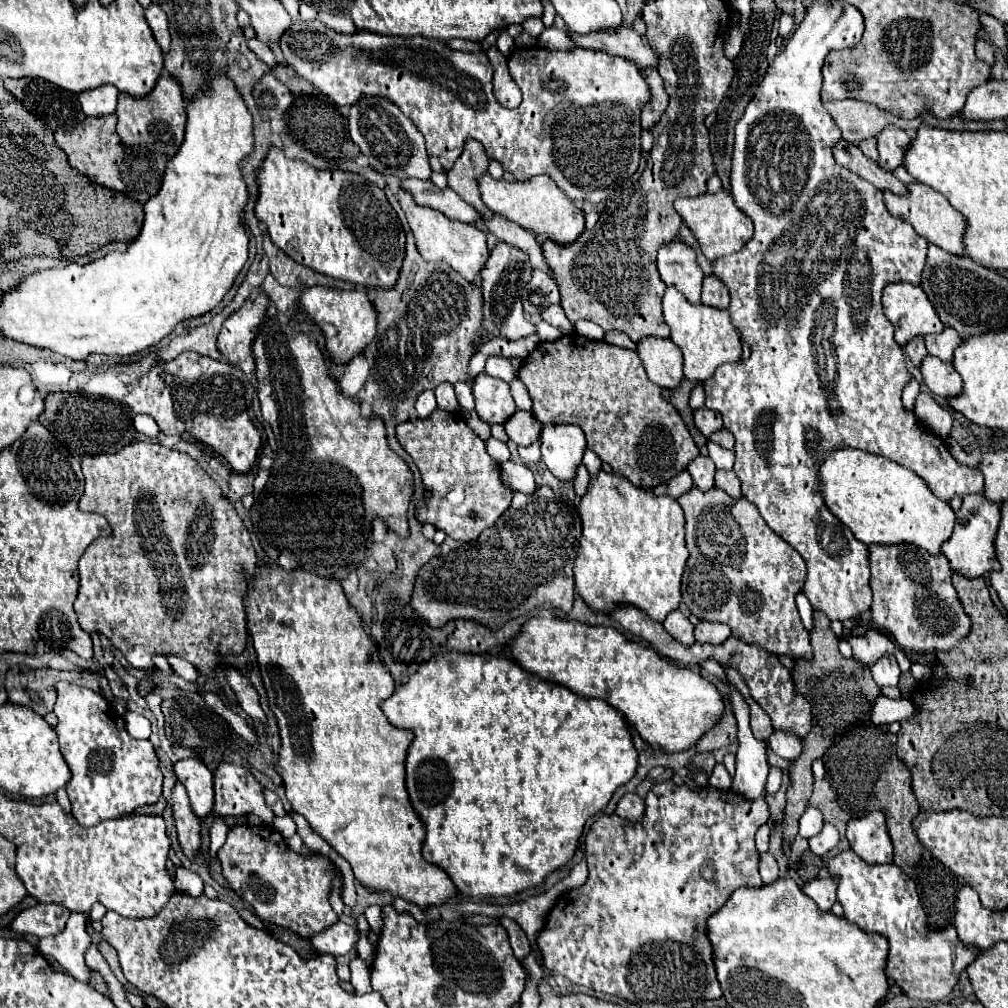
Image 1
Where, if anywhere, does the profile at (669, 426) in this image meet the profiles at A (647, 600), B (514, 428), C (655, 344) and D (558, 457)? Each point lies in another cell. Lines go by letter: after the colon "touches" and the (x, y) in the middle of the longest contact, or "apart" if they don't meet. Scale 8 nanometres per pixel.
A: touches (630, 482)
B: touches (536, 418)
C: touches (646, 372)
D: touches (570, 423)

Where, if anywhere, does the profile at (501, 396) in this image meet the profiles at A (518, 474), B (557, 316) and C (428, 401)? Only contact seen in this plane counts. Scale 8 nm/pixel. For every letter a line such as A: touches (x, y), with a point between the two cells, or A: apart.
A: apart
B: apart
C: apart

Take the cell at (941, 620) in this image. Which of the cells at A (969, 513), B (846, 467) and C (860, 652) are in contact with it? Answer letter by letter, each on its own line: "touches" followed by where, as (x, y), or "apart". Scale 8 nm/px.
A: touches (948, 560)
B: touches (906, 542)
C: touches (891, 639)

